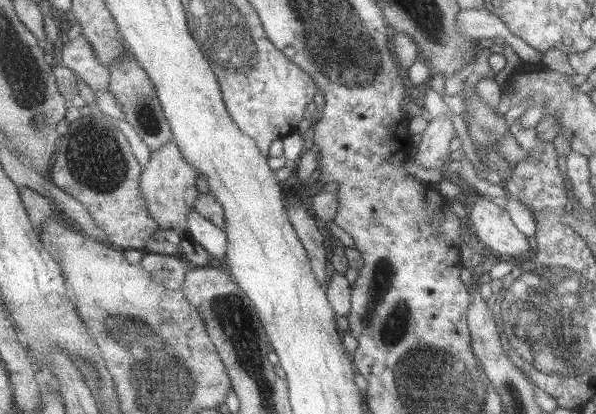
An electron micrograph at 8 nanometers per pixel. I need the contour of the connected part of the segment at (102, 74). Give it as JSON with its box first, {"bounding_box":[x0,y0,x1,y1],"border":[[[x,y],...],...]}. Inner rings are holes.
{"bounding_box":[61,32,111,92],"border":[[[83,32],[64,45],[61,57],[64,67],[69,67],[72,71],[75,71],[93,92],[109,89],[111,68],[98,61],[93,45],[83,36]]]}

